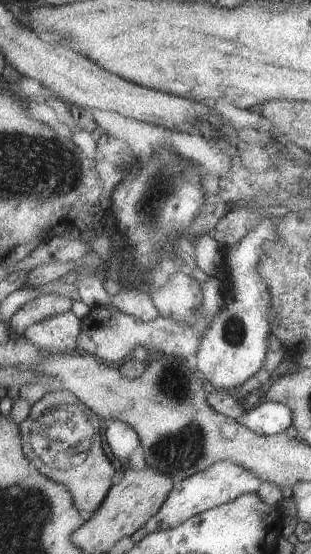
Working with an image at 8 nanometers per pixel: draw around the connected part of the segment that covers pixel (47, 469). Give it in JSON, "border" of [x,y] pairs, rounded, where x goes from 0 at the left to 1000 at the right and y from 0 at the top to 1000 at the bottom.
{"border":[[[209,704],[145,711],[145,718],[106,733],[93,755],[68,762],[87,830],[138,859],[215,877],[235,892],[241,917],[293,935],[318,928],[318,917],[344,906],[350,888],[370,881],[370,841],[331,812],[325,765],[331,758],[318,762],[305,744],[267,733],[267,726],[235,708]]]}

